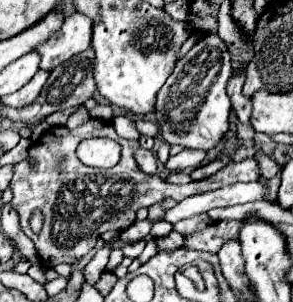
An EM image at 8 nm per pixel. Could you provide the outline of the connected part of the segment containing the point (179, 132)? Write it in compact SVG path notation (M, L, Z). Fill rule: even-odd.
M208 35L202 39L202 43L196 43L174 67L172 75L166 79L162 89L156 97L156 125L160 127L160 137L168 145L182 145L186 149L202 149L210 151L216 147L224 135L230 131L230 99L226 95L226 81L232 75L232 55L226 49L226 43L218 35Z

